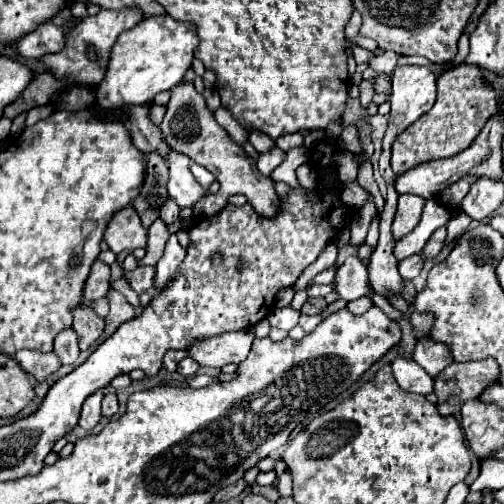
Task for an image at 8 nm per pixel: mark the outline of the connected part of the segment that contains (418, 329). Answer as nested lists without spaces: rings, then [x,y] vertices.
[[[412,312],[412,314],[408,316],[408,322],[410,322],[410,328],[412,328],[412,334],[420,340],[420,338],[424,338],[424,336],[430,332],[432,314],[418,314],[418,312]]]

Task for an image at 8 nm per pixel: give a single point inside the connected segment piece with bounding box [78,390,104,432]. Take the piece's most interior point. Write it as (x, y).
(91, 413)

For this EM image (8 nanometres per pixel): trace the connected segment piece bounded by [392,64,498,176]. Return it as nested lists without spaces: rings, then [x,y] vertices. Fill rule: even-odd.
[[[460,64],[452,70],[446,70],[438,78],[438,98],[428,114],[416,120],[392,146],[392,170],[400,176],[414,166],[434,160],[448,158],[462,150],[466,150],[474,138],[480,134],[486,120],[496,114],[496,92],[494,86],[488,84],[482,76],[480,66]]]

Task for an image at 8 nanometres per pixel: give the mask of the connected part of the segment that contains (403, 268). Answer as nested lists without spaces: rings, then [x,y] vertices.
[[[420,254],[408,256],[408,258],[404,258],[404,260],[398,262],[398,272],[400,272],[400,276],[402,276],[404,280],[412,280],[412,278],[416,278],[416,276],[420,274],[422,264],[424,264],[424,260],[422,260]]]

